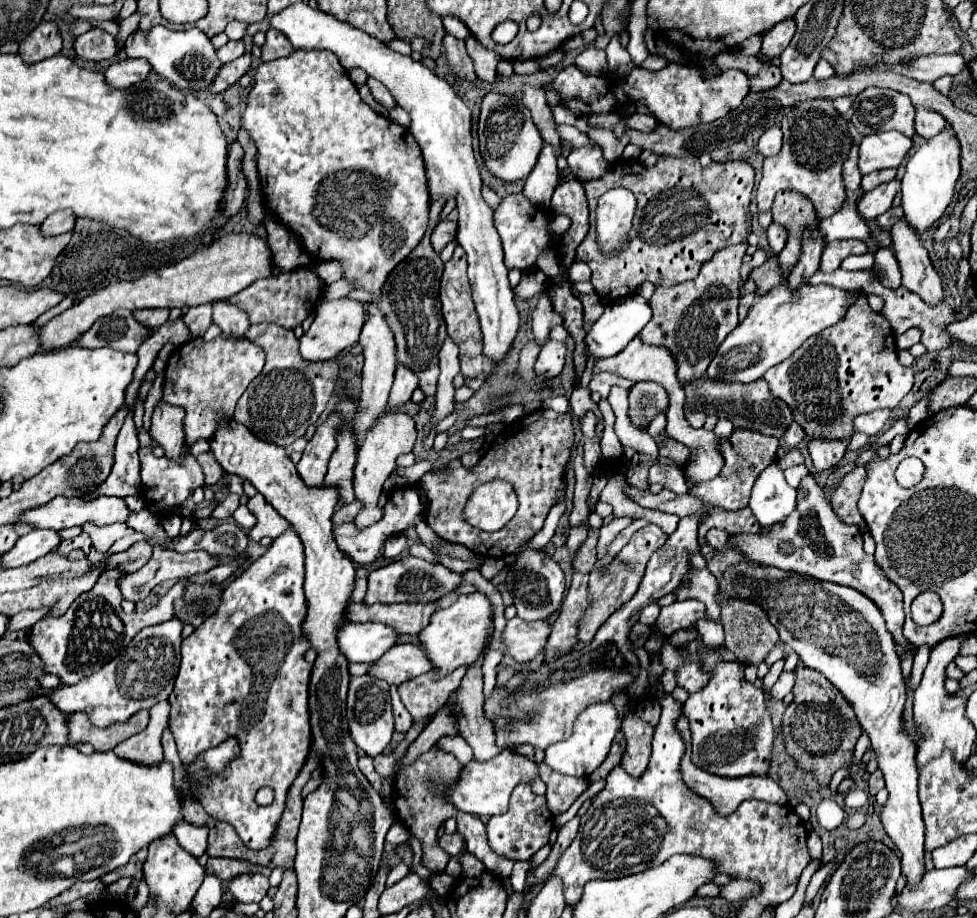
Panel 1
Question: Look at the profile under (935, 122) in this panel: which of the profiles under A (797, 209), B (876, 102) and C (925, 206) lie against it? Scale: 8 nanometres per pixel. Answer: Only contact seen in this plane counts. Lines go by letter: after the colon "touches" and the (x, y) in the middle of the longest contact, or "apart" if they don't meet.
A: apart
B: touches (914, 122)
C: touches (938, 134)

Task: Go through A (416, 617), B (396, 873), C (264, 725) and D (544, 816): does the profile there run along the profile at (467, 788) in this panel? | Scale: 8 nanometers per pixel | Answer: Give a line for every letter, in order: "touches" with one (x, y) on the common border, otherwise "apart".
A: apart
B: apart
C: apart
D: touches (510, 797)

